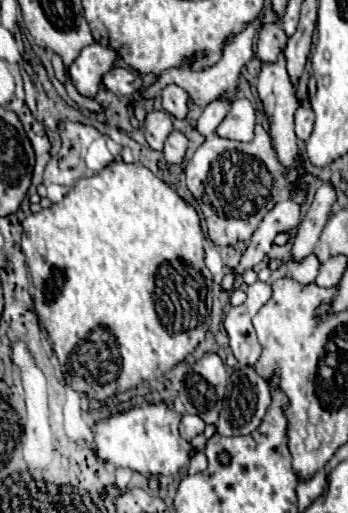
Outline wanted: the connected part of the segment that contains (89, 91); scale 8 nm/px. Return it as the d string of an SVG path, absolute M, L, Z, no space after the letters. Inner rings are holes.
M98 42L86 46L68 68L70 80L76 86L76 90L84 96L94 98L102 76L112 68L114 60L116 60L116 52L112 48L102 46Z

